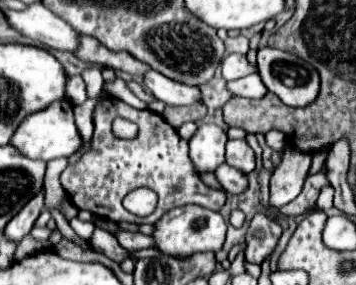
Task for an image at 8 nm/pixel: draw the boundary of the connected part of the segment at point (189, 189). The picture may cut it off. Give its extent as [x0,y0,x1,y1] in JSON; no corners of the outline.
[60,97,226,223]

